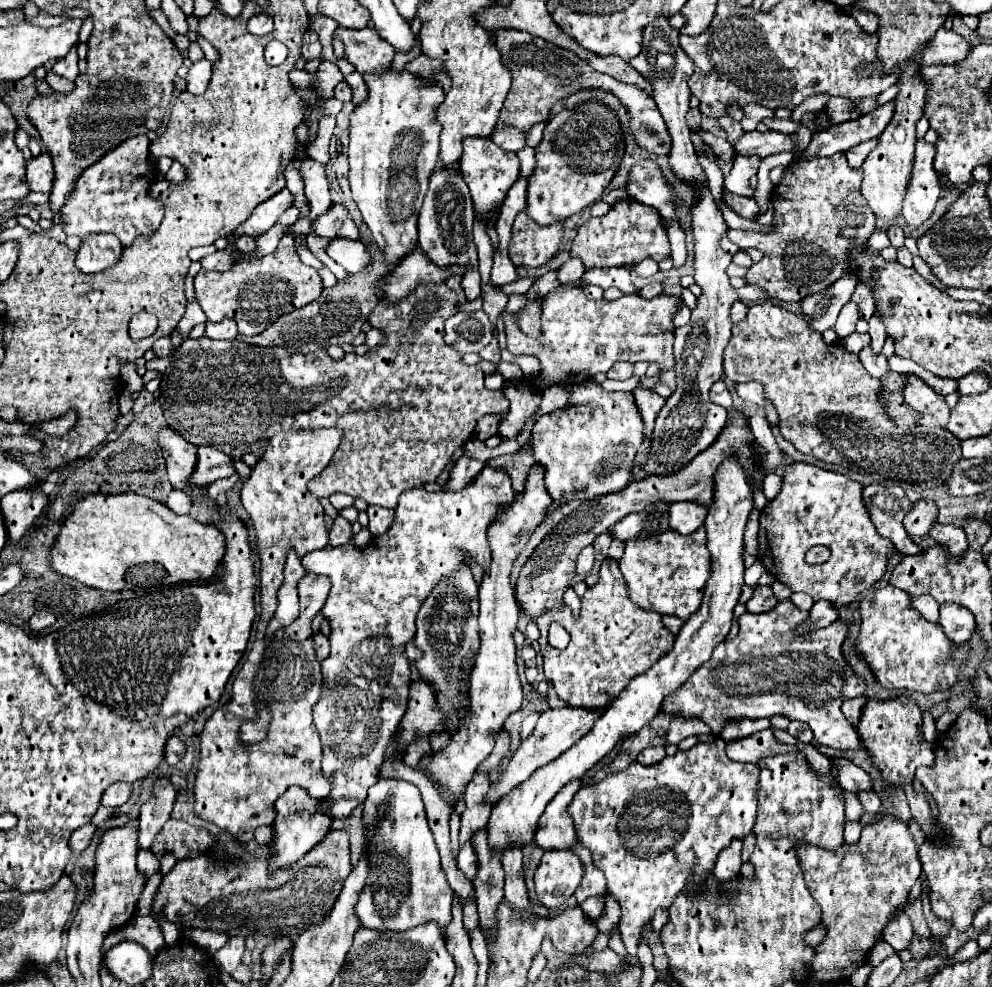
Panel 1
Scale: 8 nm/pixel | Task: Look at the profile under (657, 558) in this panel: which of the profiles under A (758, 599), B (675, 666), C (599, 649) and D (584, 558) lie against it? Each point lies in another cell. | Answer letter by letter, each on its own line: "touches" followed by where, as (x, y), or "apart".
A: apart
B: touches (708, 577)
C: touches (631, 598)
D: apart

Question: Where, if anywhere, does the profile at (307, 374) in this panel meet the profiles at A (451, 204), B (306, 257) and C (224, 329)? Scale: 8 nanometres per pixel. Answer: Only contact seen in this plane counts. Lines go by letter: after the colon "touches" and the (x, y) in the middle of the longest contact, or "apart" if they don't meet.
A: touches (464, 289)
B: apart
C: touches (219, 339)

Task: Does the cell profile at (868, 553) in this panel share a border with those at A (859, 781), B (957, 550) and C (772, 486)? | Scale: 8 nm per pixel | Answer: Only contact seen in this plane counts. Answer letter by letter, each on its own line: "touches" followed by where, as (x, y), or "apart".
A: apart
B: apart
C: touches (778, 491)

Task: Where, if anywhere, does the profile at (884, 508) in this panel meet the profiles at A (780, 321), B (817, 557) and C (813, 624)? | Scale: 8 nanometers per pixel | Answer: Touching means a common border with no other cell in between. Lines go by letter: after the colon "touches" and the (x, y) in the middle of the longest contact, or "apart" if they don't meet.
A: touches (888, 482)
B: apart
C: apart

